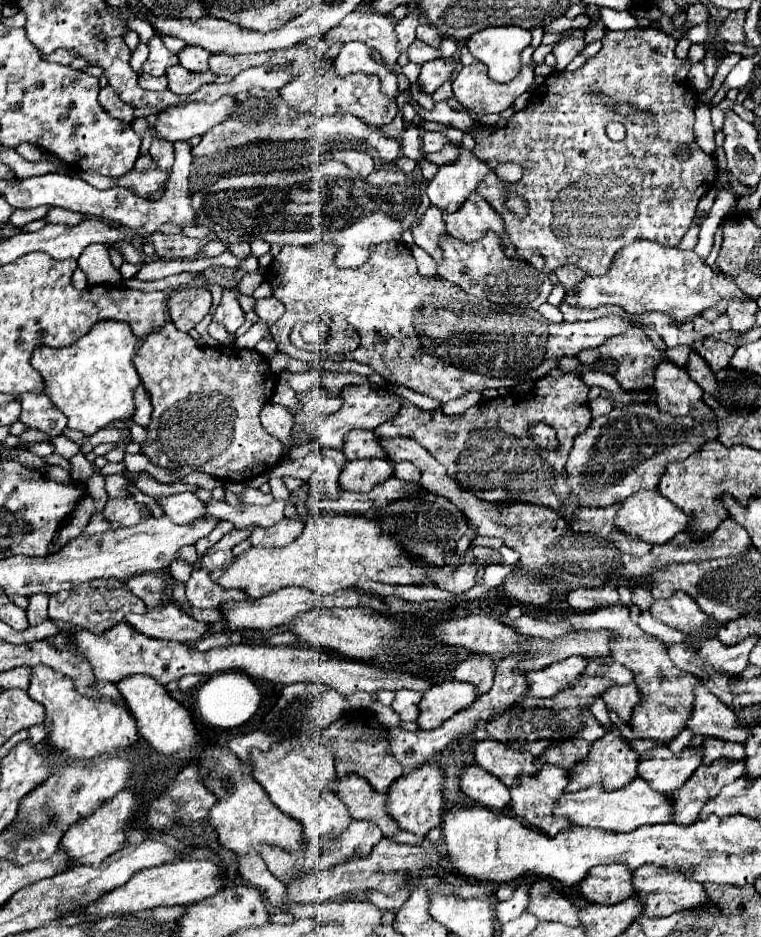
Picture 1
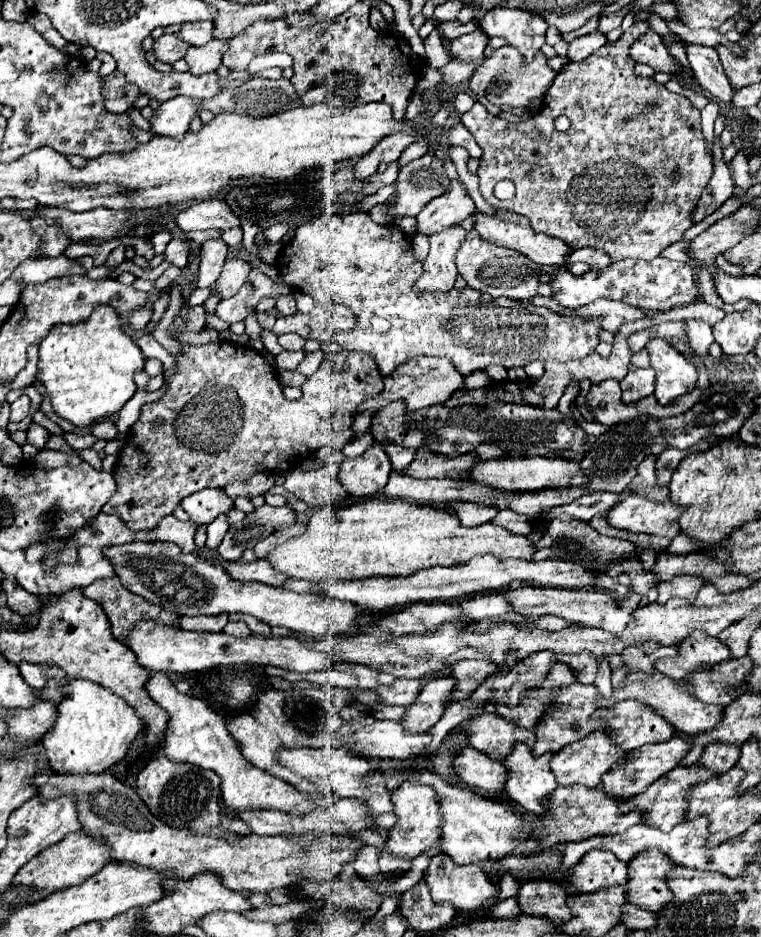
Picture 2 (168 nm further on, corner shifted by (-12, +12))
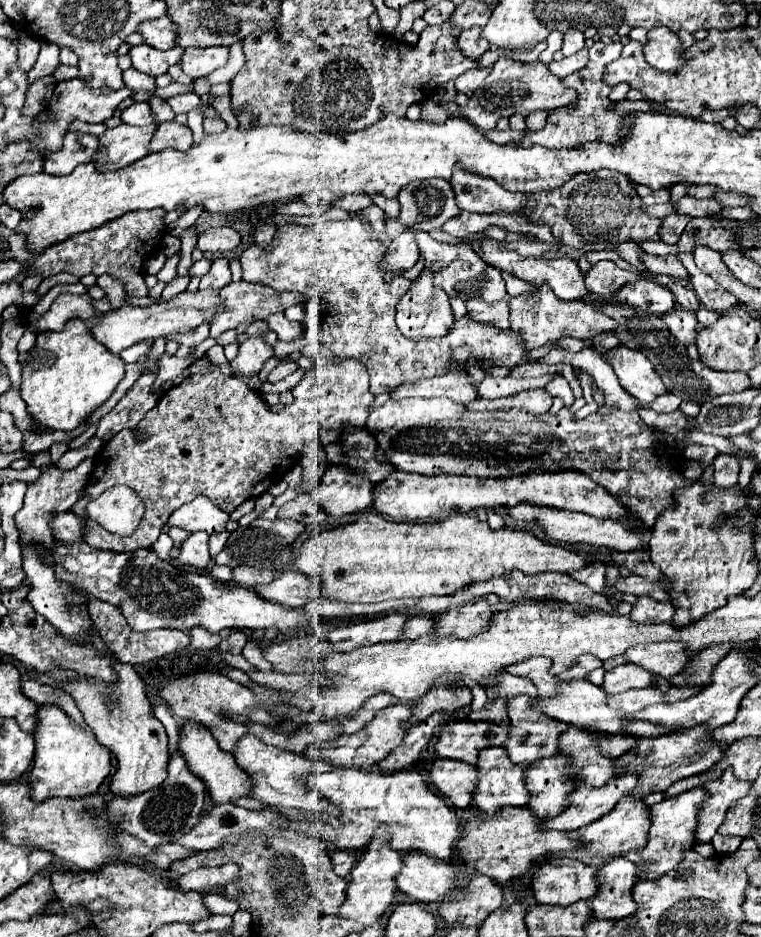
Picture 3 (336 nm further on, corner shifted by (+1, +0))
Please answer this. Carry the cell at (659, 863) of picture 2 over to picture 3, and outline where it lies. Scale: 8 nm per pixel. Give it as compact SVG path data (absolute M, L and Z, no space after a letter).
M624 856L608 858L602 868L596 870L598 892L592 898L592 914L604 920L620 920L634 914L632 886L636 882L638 866Z

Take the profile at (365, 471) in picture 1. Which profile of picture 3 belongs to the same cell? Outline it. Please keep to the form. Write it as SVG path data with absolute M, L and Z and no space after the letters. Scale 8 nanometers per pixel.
M330 466L322 482L312 490L312 496L328 516L342 518L370 508L372 488L374 484L366 476L340 466Z

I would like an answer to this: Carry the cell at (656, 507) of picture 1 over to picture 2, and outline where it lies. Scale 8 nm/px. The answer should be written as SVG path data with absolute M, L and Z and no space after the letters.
M631 494L623 502L615 504L607 514L611 526L629 530L629 532L645 532L665 538L675 538L681 532L679 516L683 514L683 506L673 500L655 502L645 496Z

